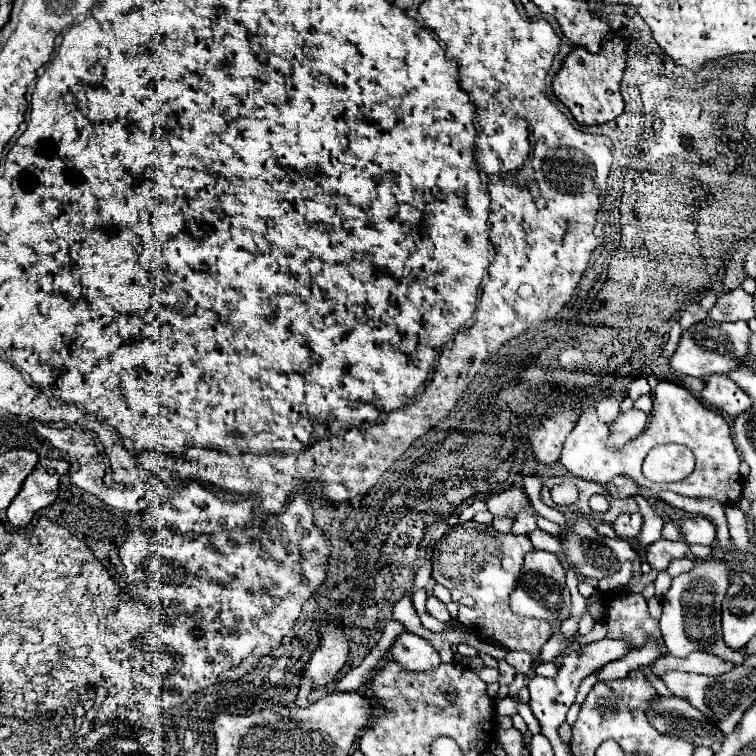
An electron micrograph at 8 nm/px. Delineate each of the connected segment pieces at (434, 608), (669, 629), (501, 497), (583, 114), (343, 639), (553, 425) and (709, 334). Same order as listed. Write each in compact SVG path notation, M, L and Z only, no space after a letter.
M431 596L431 598L427 600L427 610L429 610L429 614L431 614L433 618L437 618L437 620L441 620L441 622L449 622L449 620L451 620L445 604L439 602L435 596Z
M721 558L695 560L693 570L673 578L669 592L663 596L663 616L661 616L661 634L669 654L689 656L693 650L711 652L723 658L737 658L737 664L743 664L745 654L731 650L721 636L721 602L729 588L729 578L733 574L733 564Z
M511 488L501 494L491 496L487 500L487 508L493 516L515 520L521 514L521 510L531 508L531 502L529 502L529 496L525 494L523 488Z
M611 38L605 40L605 48L599 54L587 52L583 46L577 46L553 78L553 90L557 98L571 110L573 118L579 124L605 124L615 120L623 112L623 98L621 98L621 78L625 72L627 60L627 40Z
M327 624L321 628L321 632L321 646L313 652L311 660L305 666L311 688L321 688L335 680L349 654L349 638L341 626Z
M561 412L553 418L545 418L535 430L529 434L529 442L535 458L541 464L553 464L559 460L567 432L573 430L579 412Z
M713 320L697 322L693 328L683 332L679 348L675 356L671 358L669 366L677 370L679 374L687 376L711 376L711 374L727 374L731 370L737 370L741 360L749 354L749 326L747 322L731 322L731 324L719 324Z

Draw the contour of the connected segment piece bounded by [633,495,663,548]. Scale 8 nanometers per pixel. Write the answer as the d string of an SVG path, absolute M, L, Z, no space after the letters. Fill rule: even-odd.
M634 496L635 501L639 506L639 512L643 516L643 526L639 536L633 540L635 546L639 548L647 548L649 544L657 542L661 538L661 528L663 528L663 520L659 518L659 514L653 510L648 501L642 496Z

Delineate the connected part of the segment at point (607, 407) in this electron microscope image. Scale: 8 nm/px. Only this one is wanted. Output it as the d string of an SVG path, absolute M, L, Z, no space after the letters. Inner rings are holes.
M609 394L609 396L605 396L605 398L601 398L601 402L597 402L597 416L599 416L599 420L603 422L603 424L611 424L615 418L617 418L617 414L619 414L619 404L621 404L621 400L625 398L625 394L621 394L621 396L613 396L613 394Z

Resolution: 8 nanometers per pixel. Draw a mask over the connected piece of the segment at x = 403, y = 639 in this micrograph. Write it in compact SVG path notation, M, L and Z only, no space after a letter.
M409 632L399 636L391 654L407 670L431 670L441 664L439 652L427 640L421 640L421 636Z

